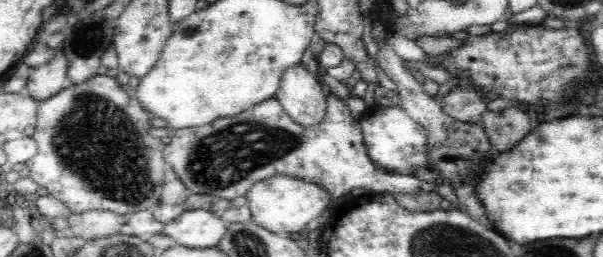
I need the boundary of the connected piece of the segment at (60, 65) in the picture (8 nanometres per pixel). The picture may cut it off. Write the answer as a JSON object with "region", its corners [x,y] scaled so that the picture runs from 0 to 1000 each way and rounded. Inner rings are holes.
{"region":[[[100,183],[71,257],[53,268],[43,319],[43,366],[61,397],[85,381],[113,327],[113,233]]]}

